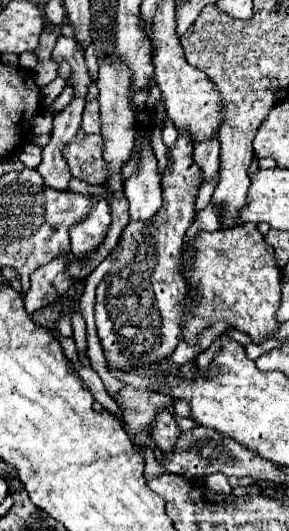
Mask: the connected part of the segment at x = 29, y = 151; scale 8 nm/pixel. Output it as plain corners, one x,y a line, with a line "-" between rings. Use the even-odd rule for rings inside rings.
25,144
19,152
19,160
27,166
27,168
35,168
41,162
41,146
35,144

